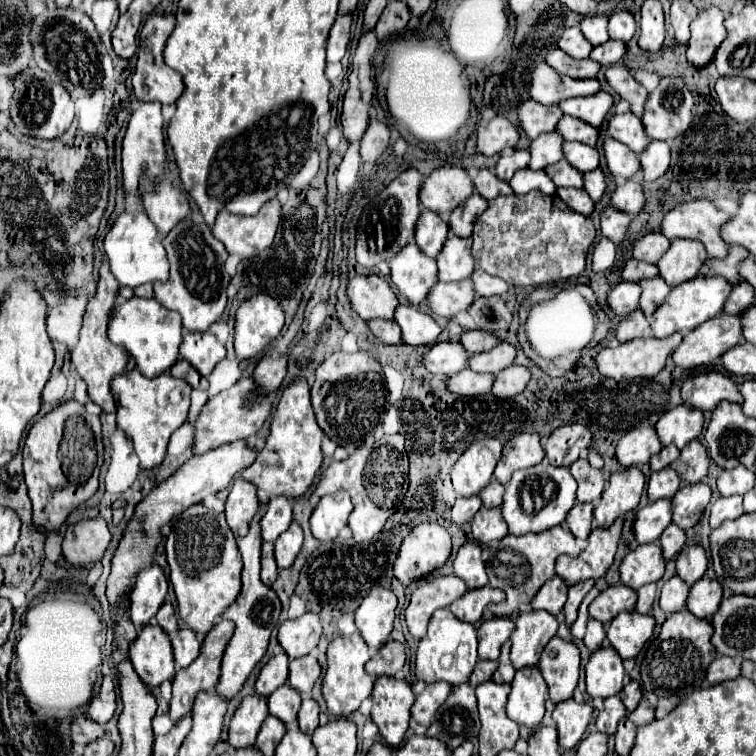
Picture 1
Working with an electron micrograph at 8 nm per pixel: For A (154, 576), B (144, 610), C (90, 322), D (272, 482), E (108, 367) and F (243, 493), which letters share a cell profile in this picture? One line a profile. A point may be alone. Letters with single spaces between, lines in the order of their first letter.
A B
C E
D
F

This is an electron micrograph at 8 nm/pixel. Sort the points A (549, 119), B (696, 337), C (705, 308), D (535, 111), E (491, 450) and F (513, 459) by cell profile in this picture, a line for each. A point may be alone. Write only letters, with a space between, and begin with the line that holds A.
A D
B
C
E
F

